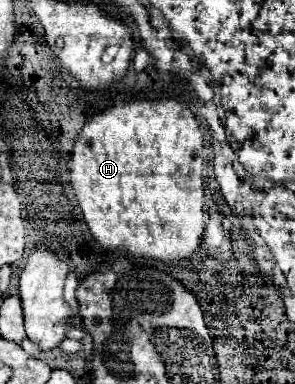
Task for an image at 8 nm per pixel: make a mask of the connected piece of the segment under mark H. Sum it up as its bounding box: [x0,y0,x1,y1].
[70,99,206,263]

